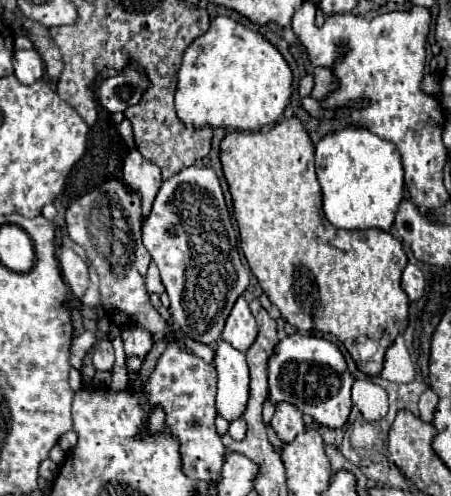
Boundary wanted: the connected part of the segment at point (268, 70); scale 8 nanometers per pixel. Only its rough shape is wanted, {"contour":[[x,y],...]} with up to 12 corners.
{"contour":[[215,16],[183,54],[185,126],[273,126],[293,72],[259,32]]}

